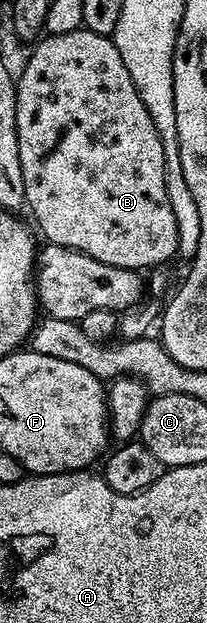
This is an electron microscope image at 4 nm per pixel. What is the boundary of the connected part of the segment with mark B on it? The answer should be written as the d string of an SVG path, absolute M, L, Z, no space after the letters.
M79 26L68 34L43 35L33 45L34 53L26 60L22 73L16 76L16 130L18 131L18 153L20 154L20 170L24 178L25 207L30 208L34 220L38 223L37 231L47 237L49 243L71 248L77 252L96 258L96 262L104 262L117 268L154 268L165 260L175 259L178 251L176 238L176 218L172 218L172 206L168 202L168 190L164 186L164 146L160 142L160 134L148 118L148 110L144 110L144 102L140 102L140 94L136 86L132 86L132 77L124 66L124 58L120 58L120 50L116 50L113 39L89 32Z

